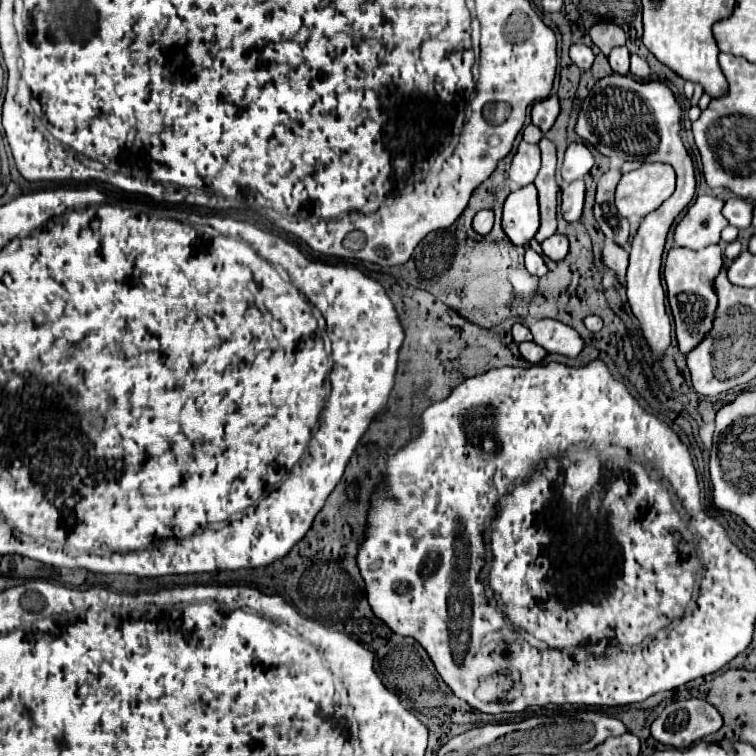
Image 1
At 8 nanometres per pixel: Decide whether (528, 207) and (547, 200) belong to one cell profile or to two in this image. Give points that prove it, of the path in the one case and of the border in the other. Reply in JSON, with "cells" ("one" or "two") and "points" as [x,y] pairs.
{"cells":"two","points":[[534,184],[538,191],[538,202],[540,207],[540,227],[538,233],[535,235],[535,238]]}

